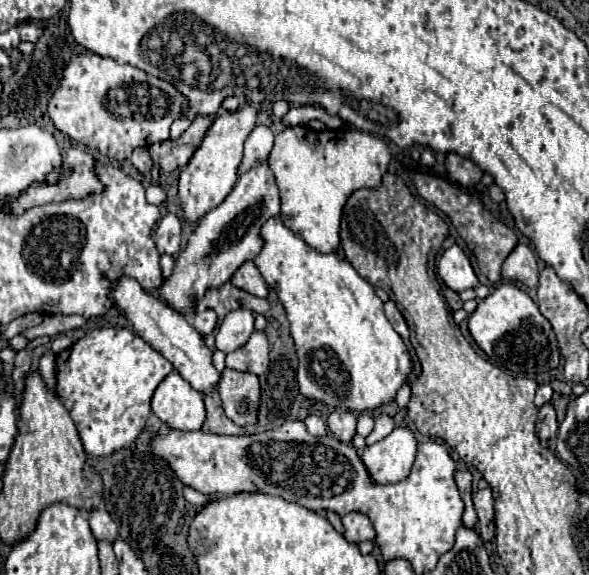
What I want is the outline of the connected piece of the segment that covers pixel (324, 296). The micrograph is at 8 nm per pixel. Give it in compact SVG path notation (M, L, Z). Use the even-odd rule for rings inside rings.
M272 216L260 230L264 240L260 254L254 258L260 274L268 286L278 294L290 320L290 332L298 354L298 386L308 398L326 402L330 406L346 406L362 412L376 408L394 398L396 390L410 374L410 356L402 338L390 326L382 300L374 294L374 286L368 284L354 266L340 256L340 252L316 252L300 236L296 236L280 216Z

